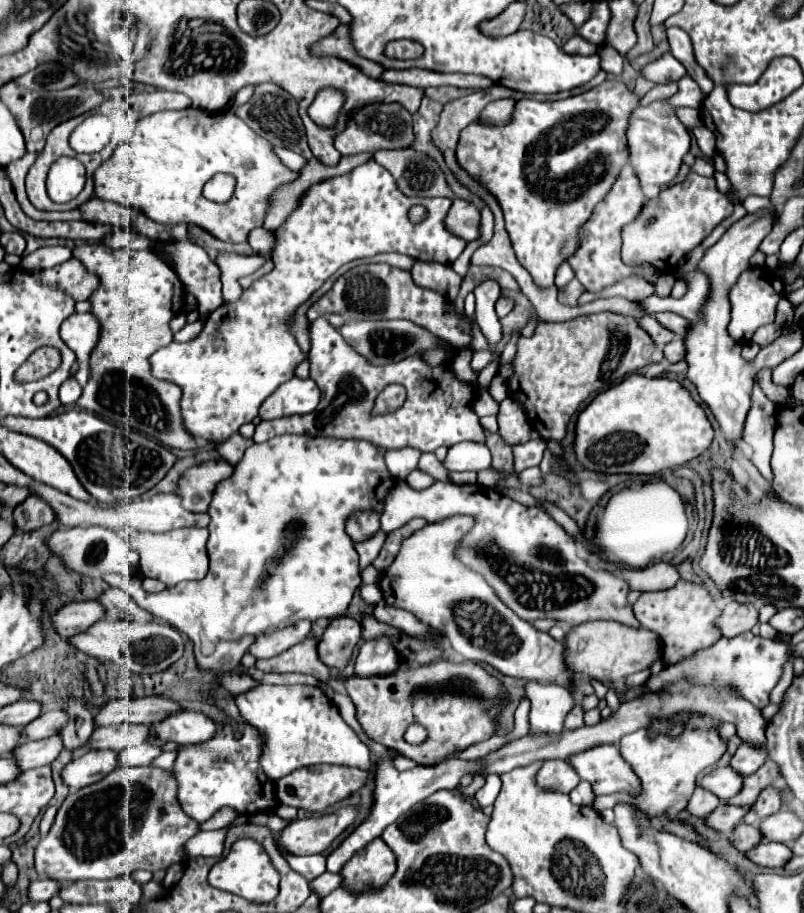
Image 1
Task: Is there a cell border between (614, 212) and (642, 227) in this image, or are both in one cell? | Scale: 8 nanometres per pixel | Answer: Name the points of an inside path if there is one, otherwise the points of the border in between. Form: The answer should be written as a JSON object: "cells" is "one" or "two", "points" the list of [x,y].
{"cells":"two","points":[[647,201],[641,210],[640,216],[633,223],[623,228],[621,234],[621,258],[626,265],[652,264],[653,268],[662,272]]}

